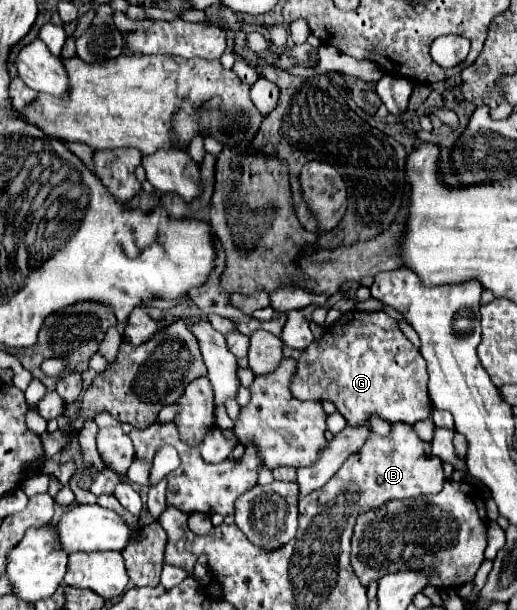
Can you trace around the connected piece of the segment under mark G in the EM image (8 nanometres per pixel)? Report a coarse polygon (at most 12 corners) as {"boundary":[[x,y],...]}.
{"boundary":[[350,310],[304,348],[302,402],[352,428],[432,410],[426,362],[384,312]]}

